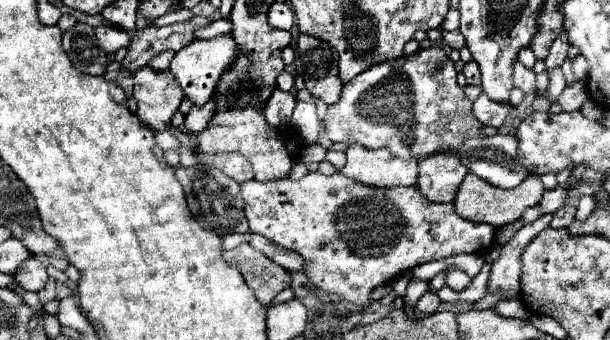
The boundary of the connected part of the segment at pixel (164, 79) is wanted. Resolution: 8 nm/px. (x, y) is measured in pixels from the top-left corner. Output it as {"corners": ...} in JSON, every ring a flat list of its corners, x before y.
{"corners":[[142,68,134,76,134,98,138,102,138,118,154,132,164,132,170,128,172,116,178,112,184,100,182,88,174,84,170,72,154,72,152,68]]}

